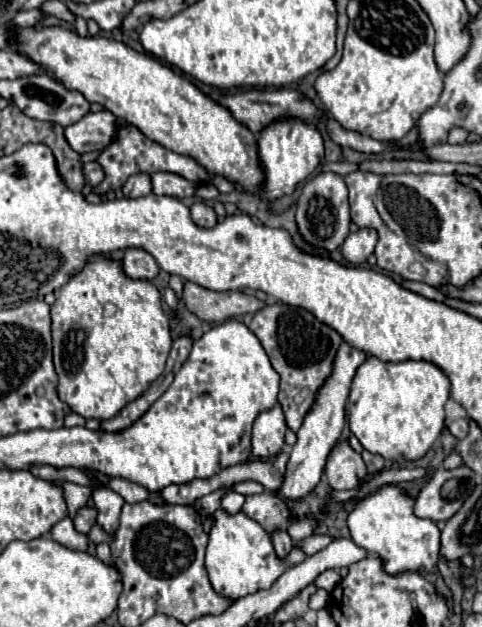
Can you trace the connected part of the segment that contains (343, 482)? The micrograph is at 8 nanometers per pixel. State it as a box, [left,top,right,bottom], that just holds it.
[324,442,368,490]

